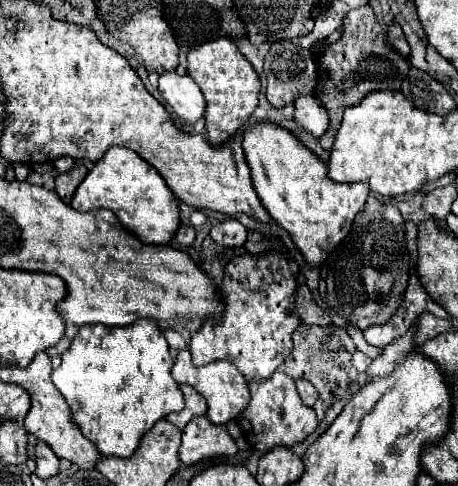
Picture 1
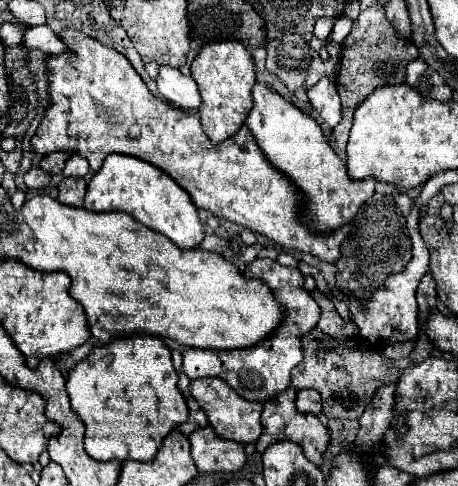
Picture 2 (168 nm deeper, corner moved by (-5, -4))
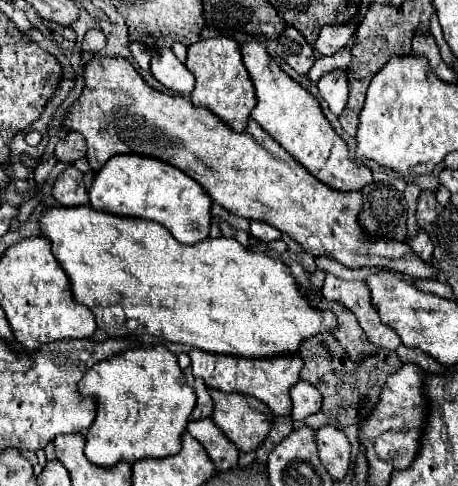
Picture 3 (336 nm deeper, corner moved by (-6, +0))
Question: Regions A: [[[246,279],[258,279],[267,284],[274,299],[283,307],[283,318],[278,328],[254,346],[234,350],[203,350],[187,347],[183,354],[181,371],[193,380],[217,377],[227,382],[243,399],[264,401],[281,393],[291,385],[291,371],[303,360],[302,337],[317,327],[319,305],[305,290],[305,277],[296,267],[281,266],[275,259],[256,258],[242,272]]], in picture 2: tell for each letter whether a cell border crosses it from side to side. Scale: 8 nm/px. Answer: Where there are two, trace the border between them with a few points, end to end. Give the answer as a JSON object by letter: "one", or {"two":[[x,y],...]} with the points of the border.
{"A":"one"}

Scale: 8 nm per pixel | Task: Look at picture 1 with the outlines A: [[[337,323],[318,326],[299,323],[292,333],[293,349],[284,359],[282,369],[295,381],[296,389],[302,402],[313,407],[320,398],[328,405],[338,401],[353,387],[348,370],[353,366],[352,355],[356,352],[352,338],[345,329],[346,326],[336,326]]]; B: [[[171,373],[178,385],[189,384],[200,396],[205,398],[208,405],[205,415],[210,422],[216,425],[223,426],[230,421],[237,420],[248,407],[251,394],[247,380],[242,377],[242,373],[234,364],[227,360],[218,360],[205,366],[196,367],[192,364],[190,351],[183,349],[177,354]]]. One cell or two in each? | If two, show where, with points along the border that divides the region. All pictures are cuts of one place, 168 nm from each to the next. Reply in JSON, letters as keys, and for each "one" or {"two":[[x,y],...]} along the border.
{"A":{"two":[[295,381],[299,378],[305,378],[317,391],[319,397]]},"B":"one"}

